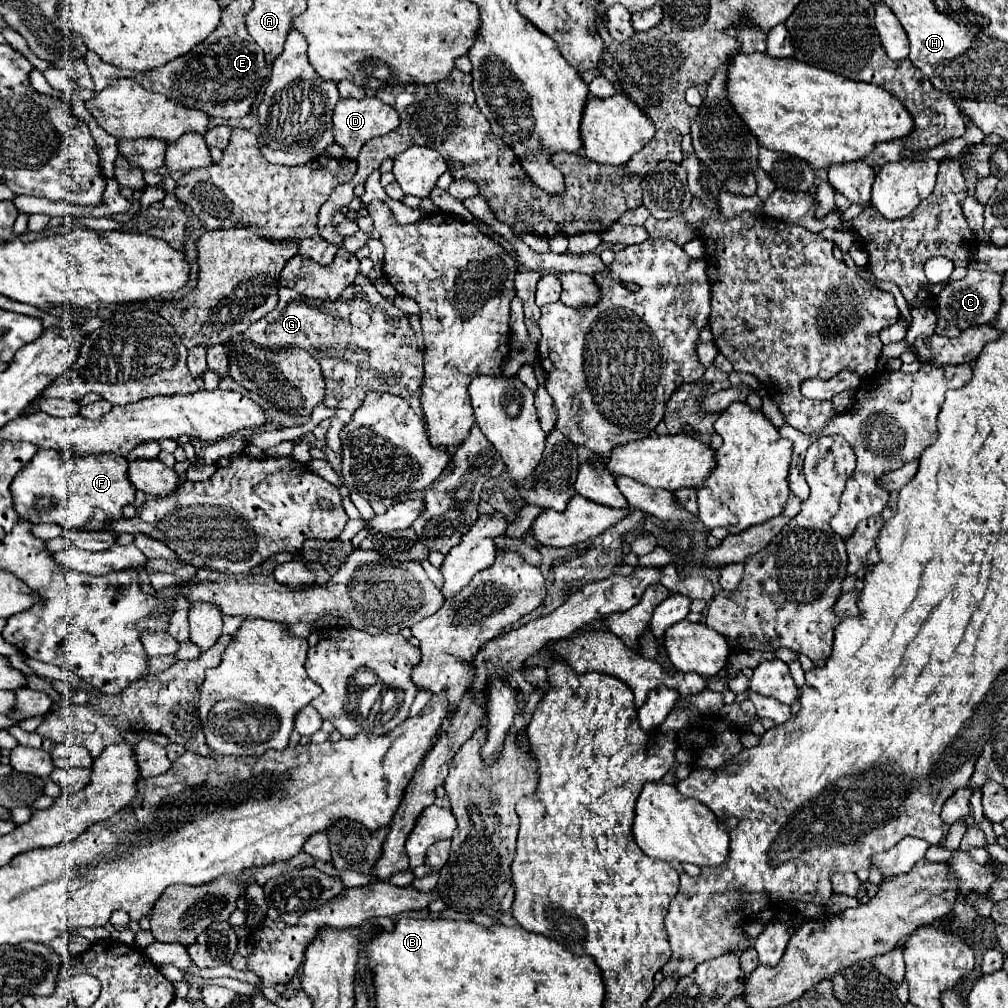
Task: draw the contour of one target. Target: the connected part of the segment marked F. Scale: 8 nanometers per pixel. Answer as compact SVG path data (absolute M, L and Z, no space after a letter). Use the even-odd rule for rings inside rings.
M38 451L32 461L14 477L10 485L16 513L30 523L60 523L64 529L86 529L100 531L106 523L122 517L122 507L134 501L136 487L128 481L126 457L106 455L100 457L56 457L56 453Z

